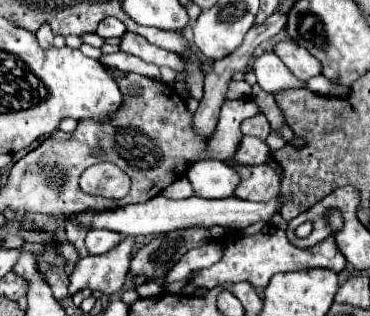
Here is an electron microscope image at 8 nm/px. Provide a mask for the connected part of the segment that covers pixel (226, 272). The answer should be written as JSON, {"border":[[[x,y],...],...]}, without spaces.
{"border":[[[265,226],[261,232],[253,234],[253,236],[245,236],[245,238],[229,238],[225,242],[225,248],[223,248],[223,258],[201,270],[195,278],[193,278],[193,284],[197,286],[203,286],[203,288],[213,288],[213,286],[219,286],[219,284],[235,284],[235,282],[249,282],[253,284],[255,288],[261,286],[265,288],[271,280],[273,274],[279,274],[279,272],[291,272],[291,270],[307,270],[307,268],[327,268],[327,270],[333,270],[333,272],[341,272],[343,268],[347,266],[347,260],[345,256],[339,252],[337,244],[333,238],[327,238],[323,242],[319,242],[317,246],[313,248],[307,248],[307,250],[301,250],[297,246],[293,246],[285,232],[275,228],[275,226]]]}

